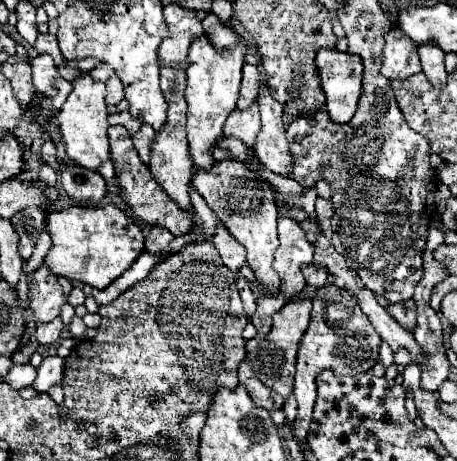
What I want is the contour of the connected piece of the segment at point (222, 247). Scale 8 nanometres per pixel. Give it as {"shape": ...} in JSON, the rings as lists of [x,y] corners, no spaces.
{"shape":[[[217,224],[217,232],[213,234],[211,240],[213,240],[213,244],[217,246],[217,250],[221,254],[223,264],[227,264],[233,272],[237,272],[245,264],[245,258],[243,258],[245,256],[245,248],[241,246],[241,250],[239,250],[239,242],[235,238],[231,238],[221,224]]]}

